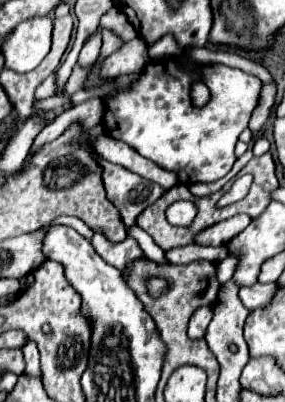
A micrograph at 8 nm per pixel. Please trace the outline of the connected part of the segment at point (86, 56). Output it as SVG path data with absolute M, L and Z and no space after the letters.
M97 30L95 34L91 34L91 38L87 38L87 42L83 44L83 50L79 54L77 64L79 66L93 66L97 56L99 56L99 48L101 48L101 32Z

